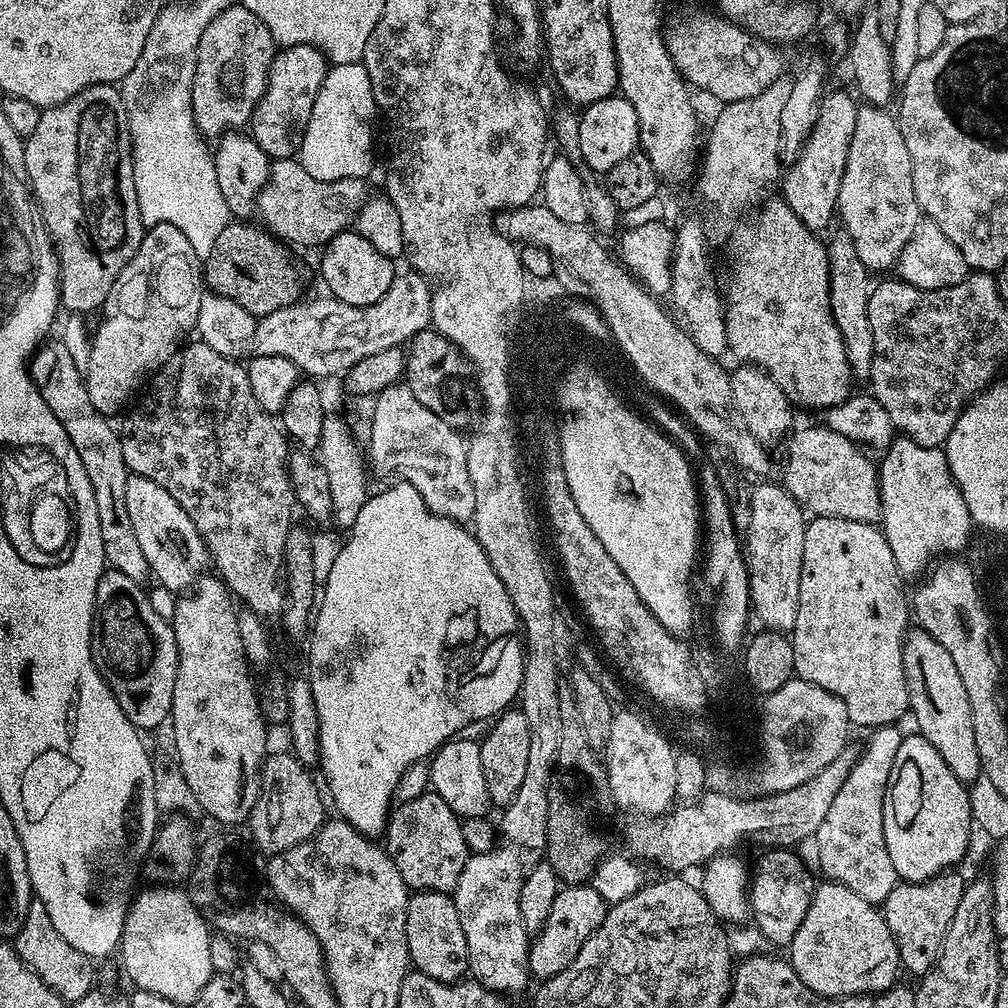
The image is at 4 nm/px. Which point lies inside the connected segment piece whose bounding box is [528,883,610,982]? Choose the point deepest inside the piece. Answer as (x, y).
(578, 910)

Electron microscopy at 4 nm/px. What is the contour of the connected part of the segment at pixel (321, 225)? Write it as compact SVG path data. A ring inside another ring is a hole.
M299 159L272 160L268 169L268 181L256 197L255 211L258 216L260 212L264 219L263 227L281 241L289 245L301 244L304 248L319 249L355 221L365 195L364 183L363 179L354 178L322 182L306 174Z

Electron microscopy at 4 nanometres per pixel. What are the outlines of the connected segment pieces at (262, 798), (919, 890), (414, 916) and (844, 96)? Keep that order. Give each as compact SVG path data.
M291 751L275 752L264 758L264 765L260 768L260 793L246 821L246 828L252 831L253 842L268 856L277 856L279 852L290 850L310 839L326 819L325 797L322 792L320 797L308 773L311 771Z
M949 870L928 880L897 882L883 902L884 921L890 926L890 934L894 934L903 971L913 972L913 977L925 976L940 956L950 922L954 922L954 910L958 910L958 902L962 902L964 893L966 880L958 873Z
M413 891L406 910L406 942L411 967L443 984L455 984L469 975L466 934L458 919L455 899L446 892Z
M828 92L819 101L812 131L799 155L782 176L782 198L788 203L790 210L794 210L798 218L802 218L804 225L817 234L823 233L823 228L837 215L838 189L842 186L842 174L846 170L846 154L850 154L850 138L854 138L858 107L857 101L852 101L853 93L849 92Z

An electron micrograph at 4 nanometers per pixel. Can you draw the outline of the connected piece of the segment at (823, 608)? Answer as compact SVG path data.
M817 516L807 521L804 530L804 541L802 542L802 590L798 590L798 622L794 622L790 633L790 639L792 642L792 649L794 650L794 666L796 667L795 675L799 679L810 682L814 686L818 686L822 690L826 690L830 694L834 694L838 699L844 703L846 708L846 714L849 721L853 725L861 724L862 727L868 728L867 730L875 730L885 726L895 725L896 720L900 720L909 711L908 707L908 683L906 682L906 674L904 673L904 667L902 666L902 650L904 649L904 637L910 628L910 604L906 599L906 592L904 596L904 584L898 566L894 562L894 554L890 554L890 542L886 542L883 531L876 524L867 524L866 522L854 522L853 520L847 520L846 518L830 518L829 516Z

